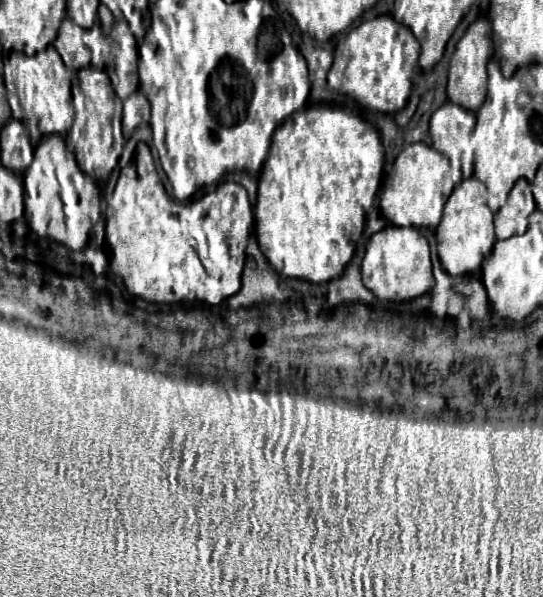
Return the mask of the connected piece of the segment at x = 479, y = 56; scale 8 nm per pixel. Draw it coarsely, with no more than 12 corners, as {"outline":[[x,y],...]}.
{"outline":[[474,21],[450,59],[448,99],[478,111],[486,99],[492,29]]}

